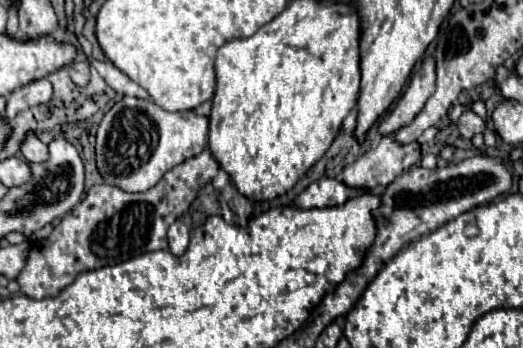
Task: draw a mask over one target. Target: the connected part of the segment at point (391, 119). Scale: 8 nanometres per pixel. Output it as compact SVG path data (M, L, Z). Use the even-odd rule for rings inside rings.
M423 58L421 68L409 80L405 94L381 120L379 132L383 136L389 136L397 132L401 126L407 126L409 122L413 122L413 118L423 110L425 102L433 94L433 86L435 86L435 62L433 58Z

